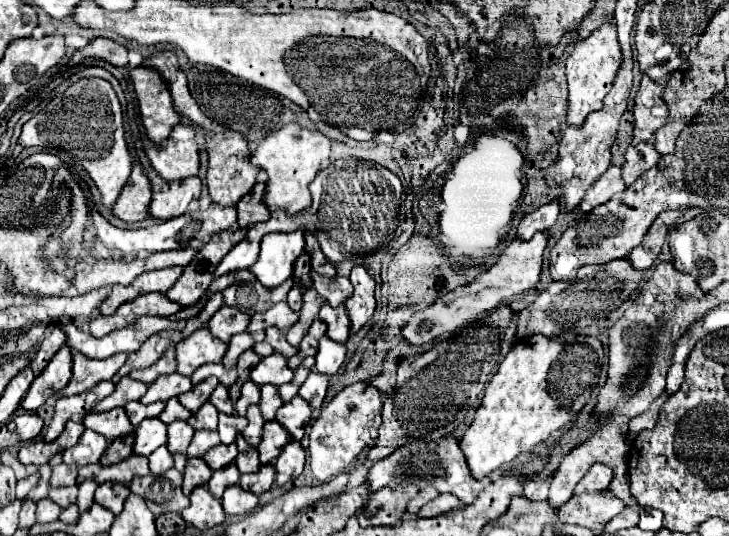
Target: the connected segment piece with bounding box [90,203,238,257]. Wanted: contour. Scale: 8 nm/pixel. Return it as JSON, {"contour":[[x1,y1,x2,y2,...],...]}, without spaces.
{"contour":[[210,203,208,209,198,209,194,213,184,213,176,219,168,219,164,223,156,223,148,229,120,229,110,225,98,211,92,211,92,223,98,231,98,241,104,243,108,249,124,255,124,257,132,257,132,255,150,255,150,253,158,253,158,251,170,251,170,249,186,249,190,247,194,241,206,243,214,233,220,231,236,231,238,229,238,221,236,221,236,207,220,207,216,203]]}

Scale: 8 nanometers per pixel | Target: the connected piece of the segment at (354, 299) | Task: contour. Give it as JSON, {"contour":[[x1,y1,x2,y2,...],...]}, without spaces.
{"contour":[[354,265,350,273,350,281,354,285,352,297,346,301,348,317,352,321,352,331,358,331,374,313,374,279,370,277,364,265]]}

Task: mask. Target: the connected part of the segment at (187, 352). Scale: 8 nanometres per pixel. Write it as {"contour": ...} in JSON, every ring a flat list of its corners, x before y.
{"contour":[[208,327,194,331,190,337,176,343,178,373,192,375,204,363,220,363,226,353,226,343,212,337]]}

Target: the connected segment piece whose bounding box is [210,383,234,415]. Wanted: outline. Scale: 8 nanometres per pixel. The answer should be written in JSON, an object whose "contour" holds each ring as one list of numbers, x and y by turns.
{"contour":[[218,383,218,387,214,389,214,393,210,395,210,401,218,407,218,411,222,411,222,413,226,413,226,415,232,415,234,405,232,405,232,401,230,401,230,397,228,397,228,389,226,389,222,383]]}

